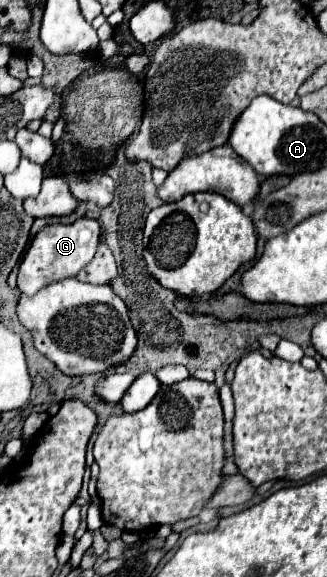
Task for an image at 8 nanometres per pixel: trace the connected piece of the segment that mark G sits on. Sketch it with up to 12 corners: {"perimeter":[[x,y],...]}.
{"perimeter":[[100,223],[48,225],[20,269],[26,295],[74,277],[96,253]]}

